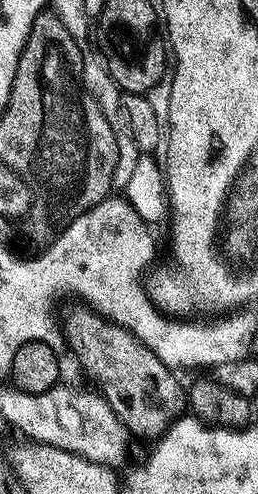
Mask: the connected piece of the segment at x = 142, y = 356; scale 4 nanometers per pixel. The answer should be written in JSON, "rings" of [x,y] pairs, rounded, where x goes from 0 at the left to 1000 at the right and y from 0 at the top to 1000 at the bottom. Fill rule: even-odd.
{"rings":[[[302,621],[260,642],[252,650],[252,682],[275,688],[306,731],[353,753],[353,763],[372,771],[380,794],[395,798],[438,824],[438,832],[465,844],[500,874],[527,887],[585,885],[612,889],[647,874],[674,852],[694,850],[717,836],[717,779],[690,771],[682,757],[578,702],[539,696],[535,686],[496,666],[473,666],[465,658],[434,658],[411,642],[337,621]]]}

